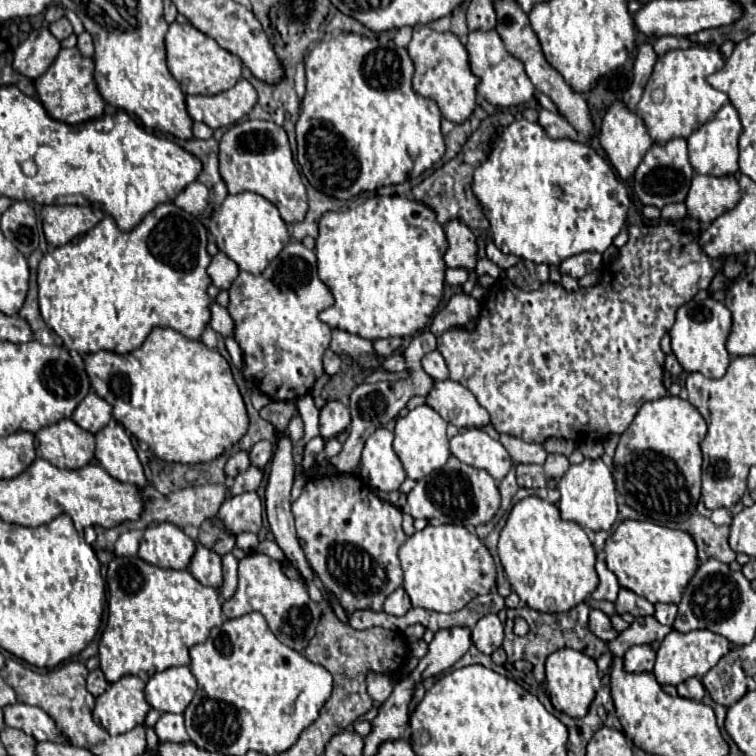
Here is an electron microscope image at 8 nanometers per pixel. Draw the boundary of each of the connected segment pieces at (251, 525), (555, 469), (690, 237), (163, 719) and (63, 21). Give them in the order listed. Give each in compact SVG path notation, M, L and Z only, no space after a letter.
M244 492L240 496L224 500L218 518L222 520L226 532L258 534L262 528L262 502L256 492Z
M550 454L544 462L544 474L546 478L554 478L554 480L560 480L564 476L564 472L568 470L568 458L562 456L562 454Z
M672 224L628 226L628 232L630 232L628 242L620 248L618 258L612 264L604 266L602 282L598 282L596 286L580 288L578 292L568 294L568 292L564 292L562 286L546 282L534 292L522 292L512 282L508 282L506 278L500 278L488 290L488 298L486 298L486 302L482 306L482 312L480 312L480 324L476 324L474 330L468 332L464 328L454 328L454 330L444 332L438 338L438 350L448 364L450 380L460 382L462 386L466 386L478 398L478 404L488 410L490 422L500 434L506 432L506 434L522 438L524 442L544 442L546 438L552 438L552 436L554 438L568 438L568 440L574 440L574 442L576 440L602 440L608 434L622 434L630 426L630 422L634 420L636 412L640 410L640 406L644 402L658 400L658 398L666 396L666 388L662 384L664 352L660 348L660 338L672 328L676 310L682 304L686 304L688 300L692 300L696 296L696 292L706 290L710 286L710 280L714 278L714 274L718 270L722 270L722 262L710 260L708 256L704 256L700 252L698 234L682 234Z
M170 712L160 714L154 730L156 730L160 744L166 744L166 742L182 744L182 742L190 740L186 734L186 728L184 728L184 716L182 714L170 714Z
M64 16L64 18L60 18L60 20L56 20L56 22L50 24L50 32L52 32L58 40L64 40L64 38L68 38L68 36L72 34L72 24L70 24L68 18Z

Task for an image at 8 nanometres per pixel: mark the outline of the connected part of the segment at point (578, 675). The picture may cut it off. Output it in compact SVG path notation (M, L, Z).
M558 650L548 656L546 660L546 690L550 696L550 702L556 710L572 716L572 718L582 718L588 712L590 702L596 696L596 690L600 688L600 676L596 670L596 662L576 650Z

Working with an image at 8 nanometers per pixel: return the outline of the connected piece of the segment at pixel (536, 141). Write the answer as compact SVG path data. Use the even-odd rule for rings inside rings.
M516 120L498 136L488 160L474 174L474 194L490 220L492 240L504 254L514 254L536 264L558 266L562 260L580 252L604 252L626 222L630 206L628 190L614 168L588 144L574 140L552 140L528 120Z

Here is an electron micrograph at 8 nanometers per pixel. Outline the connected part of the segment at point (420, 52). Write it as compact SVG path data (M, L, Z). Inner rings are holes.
M420 26L412 34L408 54L416 66L414 90L424 98L434 100L446 120L454 124L462 124L464 120L468 120L468 116L474 112L476 106L478 78L470 70L468 52L464 44L460 44L460 40L452 32L440 34L428 26Z

